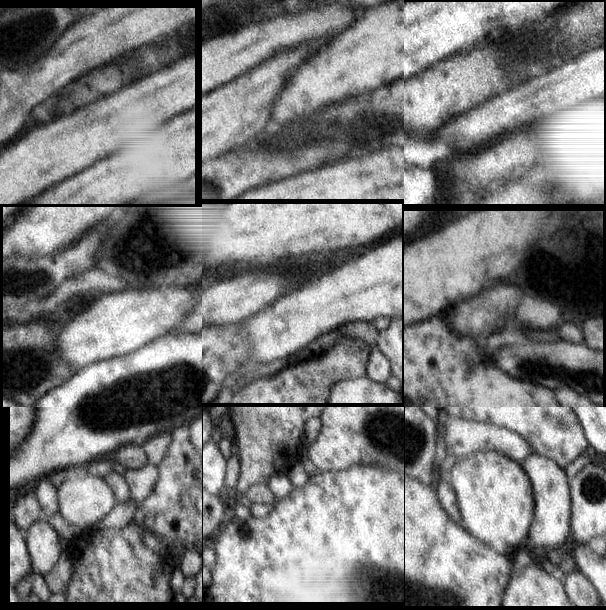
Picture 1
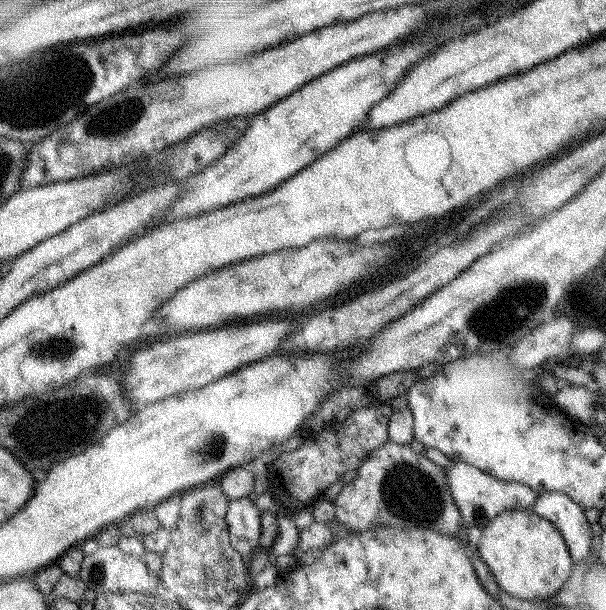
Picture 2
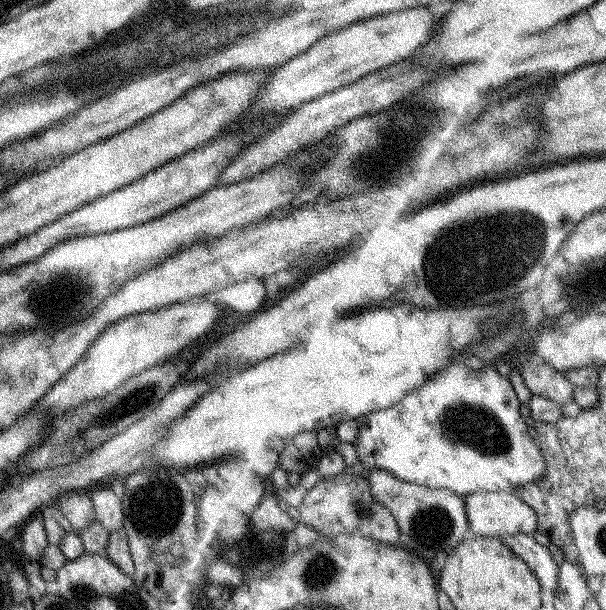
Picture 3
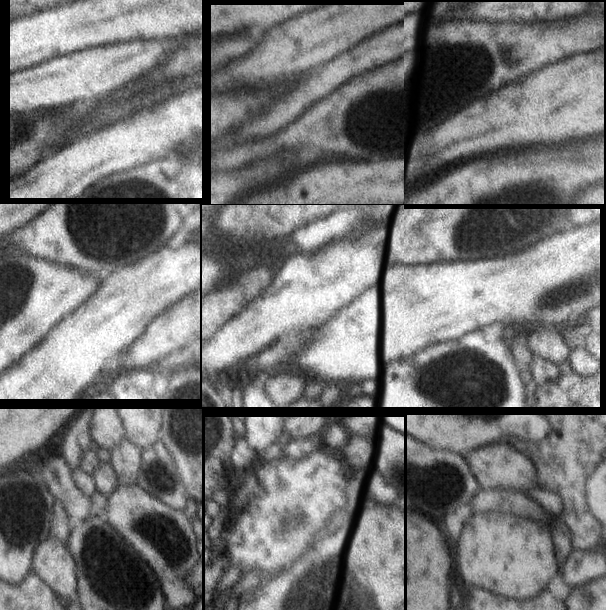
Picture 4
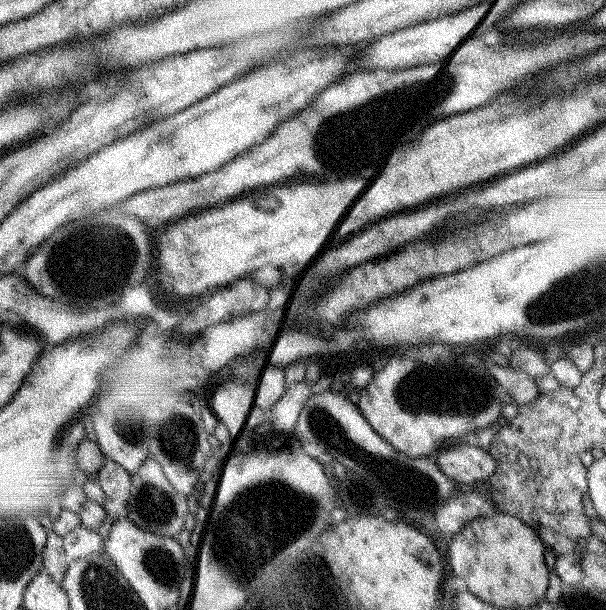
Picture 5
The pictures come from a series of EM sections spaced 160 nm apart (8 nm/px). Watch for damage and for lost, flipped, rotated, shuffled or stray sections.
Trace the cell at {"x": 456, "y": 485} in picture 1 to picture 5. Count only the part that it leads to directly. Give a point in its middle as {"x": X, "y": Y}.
{"x": 501, "y": 559}

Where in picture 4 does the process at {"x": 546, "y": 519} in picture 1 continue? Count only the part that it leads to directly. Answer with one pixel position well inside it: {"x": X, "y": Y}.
{"x": 500, "y": 466}

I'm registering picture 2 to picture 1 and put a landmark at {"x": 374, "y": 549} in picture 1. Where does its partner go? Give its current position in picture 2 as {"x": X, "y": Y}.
{"x": 405, "y": 608}

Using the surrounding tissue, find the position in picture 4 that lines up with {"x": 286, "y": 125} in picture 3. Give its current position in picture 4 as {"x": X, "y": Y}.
{"x": 362, "y": 73}

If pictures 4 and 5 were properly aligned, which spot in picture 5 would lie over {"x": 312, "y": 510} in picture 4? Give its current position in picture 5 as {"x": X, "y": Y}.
{"x": 274, "y": 517}

